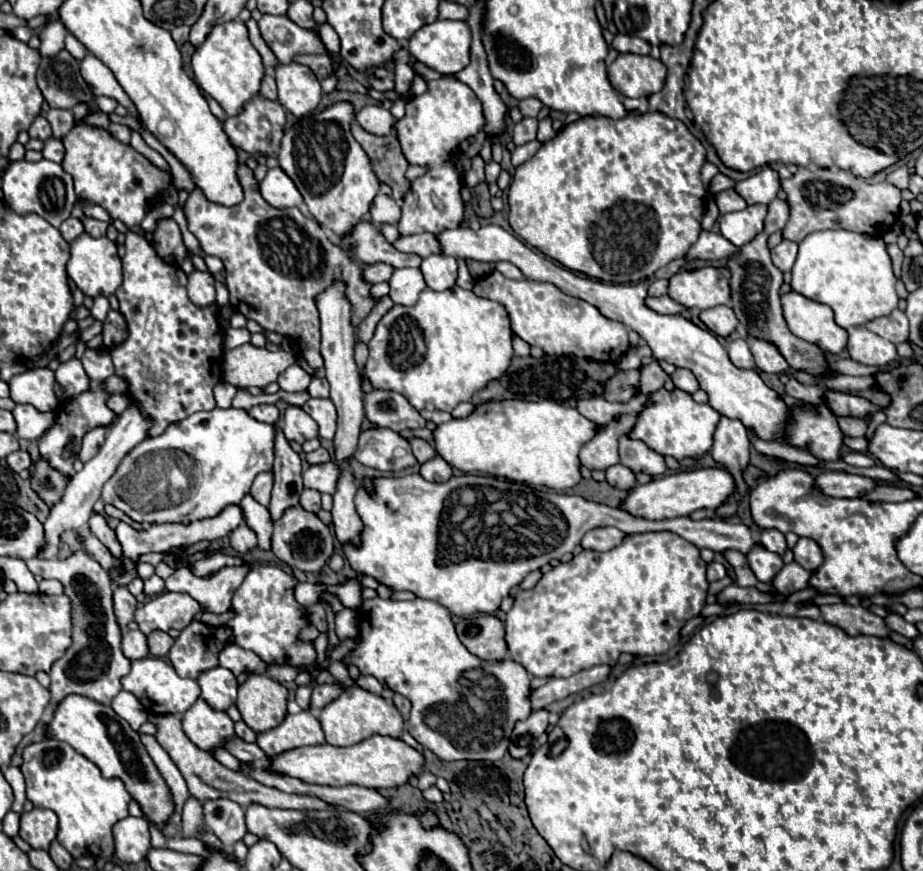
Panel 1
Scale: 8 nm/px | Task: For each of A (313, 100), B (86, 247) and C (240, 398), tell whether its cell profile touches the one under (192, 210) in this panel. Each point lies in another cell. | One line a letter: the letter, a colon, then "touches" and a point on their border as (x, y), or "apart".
A: apart
B: apart
C: apart

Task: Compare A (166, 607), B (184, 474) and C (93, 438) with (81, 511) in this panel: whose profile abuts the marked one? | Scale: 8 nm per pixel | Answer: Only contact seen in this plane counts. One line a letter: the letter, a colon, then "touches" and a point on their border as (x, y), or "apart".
A: apart
B: touches (118, 464)
C: touches (100, 446)

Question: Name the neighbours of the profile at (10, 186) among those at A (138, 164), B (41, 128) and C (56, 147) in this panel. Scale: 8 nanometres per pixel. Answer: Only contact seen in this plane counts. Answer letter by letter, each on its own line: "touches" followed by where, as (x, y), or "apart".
A: touches (72, 179)
B: apart
C: touches (51, 161)

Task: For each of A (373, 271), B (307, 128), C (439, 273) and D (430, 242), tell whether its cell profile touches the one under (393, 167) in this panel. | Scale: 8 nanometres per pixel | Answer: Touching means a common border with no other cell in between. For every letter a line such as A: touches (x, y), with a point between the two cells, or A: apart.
A: apart
B: touches (364, 152)
C: apart
D: apart

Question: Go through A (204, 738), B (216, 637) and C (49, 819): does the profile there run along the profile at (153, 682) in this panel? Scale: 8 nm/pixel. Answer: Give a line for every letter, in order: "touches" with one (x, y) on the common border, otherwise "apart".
A: touches (190, 706)
B: touches (176, 671)
C: apart

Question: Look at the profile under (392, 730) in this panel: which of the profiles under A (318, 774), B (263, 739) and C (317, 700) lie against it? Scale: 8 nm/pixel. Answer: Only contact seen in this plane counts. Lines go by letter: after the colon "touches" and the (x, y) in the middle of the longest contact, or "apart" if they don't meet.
A: touches (362, 740)
B: touches (321, 728)
C: touches (332, 700)

